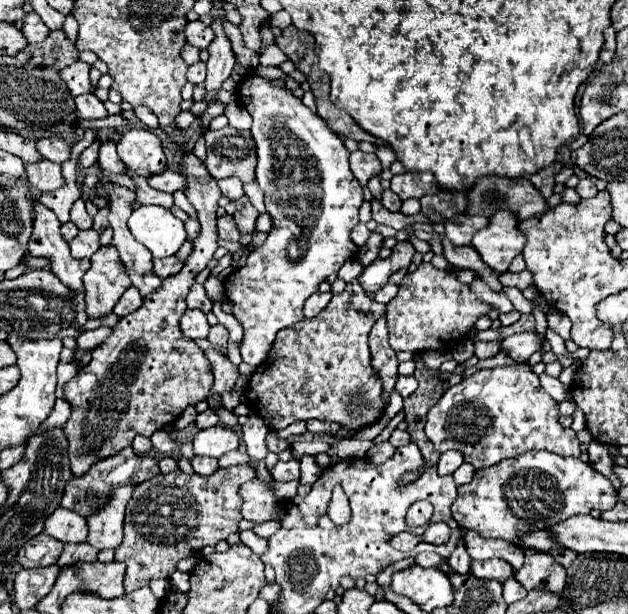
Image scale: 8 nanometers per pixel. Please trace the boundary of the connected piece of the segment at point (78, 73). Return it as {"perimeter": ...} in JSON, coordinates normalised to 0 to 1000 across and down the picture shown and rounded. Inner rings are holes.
{"perimeter":[[[119,99],[110,109],[97,112],[97,129],[107,135],[110,148],[116,155],[132,155],[145,148],[145,135],[142,135],[142,112],[145,106],[135,99]]]}

